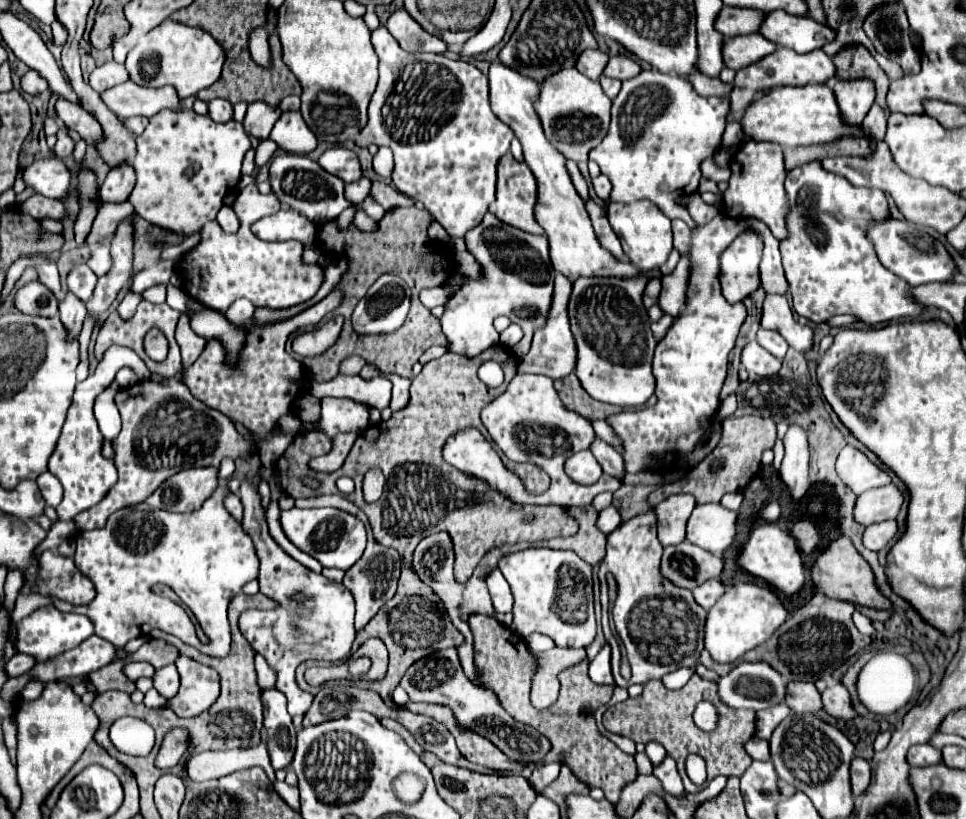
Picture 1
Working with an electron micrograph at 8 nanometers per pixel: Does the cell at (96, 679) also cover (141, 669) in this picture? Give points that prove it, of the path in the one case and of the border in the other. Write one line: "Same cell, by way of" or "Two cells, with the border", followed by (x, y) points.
Two cells, with the border (129, 662), (122, 669), (122, 671), (123, 674), (128, 679), (130, 679), (130, 681), (134, 682)

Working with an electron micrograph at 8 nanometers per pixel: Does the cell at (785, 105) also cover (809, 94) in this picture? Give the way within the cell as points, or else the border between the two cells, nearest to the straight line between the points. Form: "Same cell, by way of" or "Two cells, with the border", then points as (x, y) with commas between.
Same cell, by way of (799, 105)

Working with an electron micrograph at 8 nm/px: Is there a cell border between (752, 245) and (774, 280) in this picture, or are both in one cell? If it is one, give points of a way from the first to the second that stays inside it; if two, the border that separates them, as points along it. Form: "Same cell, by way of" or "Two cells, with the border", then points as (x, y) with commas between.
Two cells, with the border (751, 228), (758, 232), (759, 236), (763, 239), (764, 244), (763, 255), (761, 256), (761, 261), (759, 264), (759, 287)

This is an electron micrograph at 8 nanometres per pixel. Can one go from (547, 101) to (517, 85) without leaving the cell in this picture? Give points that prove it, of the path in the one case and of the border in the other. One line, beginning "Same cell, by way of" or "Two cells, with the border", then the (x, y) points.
Two cells, with the border (539, 84), (539, 93), (535, 102), (533, 102), (533, 106), (540, 118), (546, 139), (562, 153), (565, 160)

